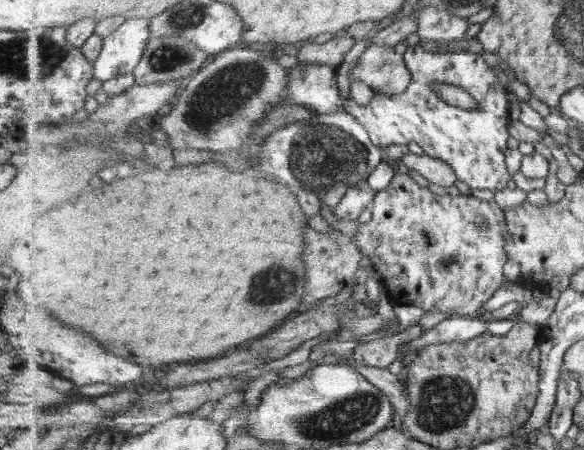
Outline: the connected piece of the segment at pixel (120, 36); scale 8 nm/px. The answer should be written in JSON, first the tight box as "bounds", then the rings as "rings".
{"bounds":[95,18,150,83],"rings":[[[127,18],[103,39],[103,49],[95,63],[95,78],[102,83],[134,72],[140,64],[150,39],[150,20]]]}

